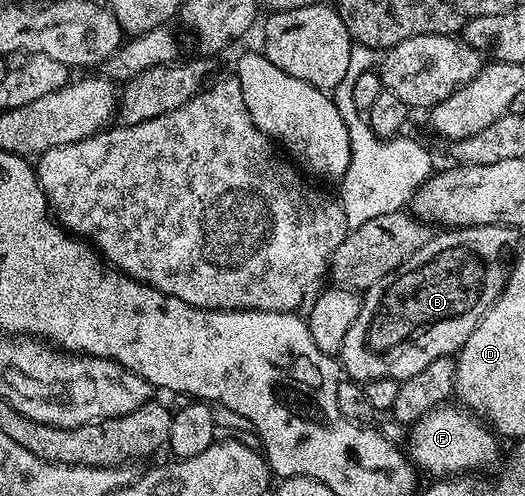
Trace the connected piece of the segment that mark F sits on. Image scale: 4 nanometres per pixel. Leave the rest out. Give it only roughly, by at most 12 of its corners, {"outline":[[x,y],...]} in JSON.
{"outline":[[463,405],[411,423],[406,453],[436,480],[480,472],[497,435]]}

